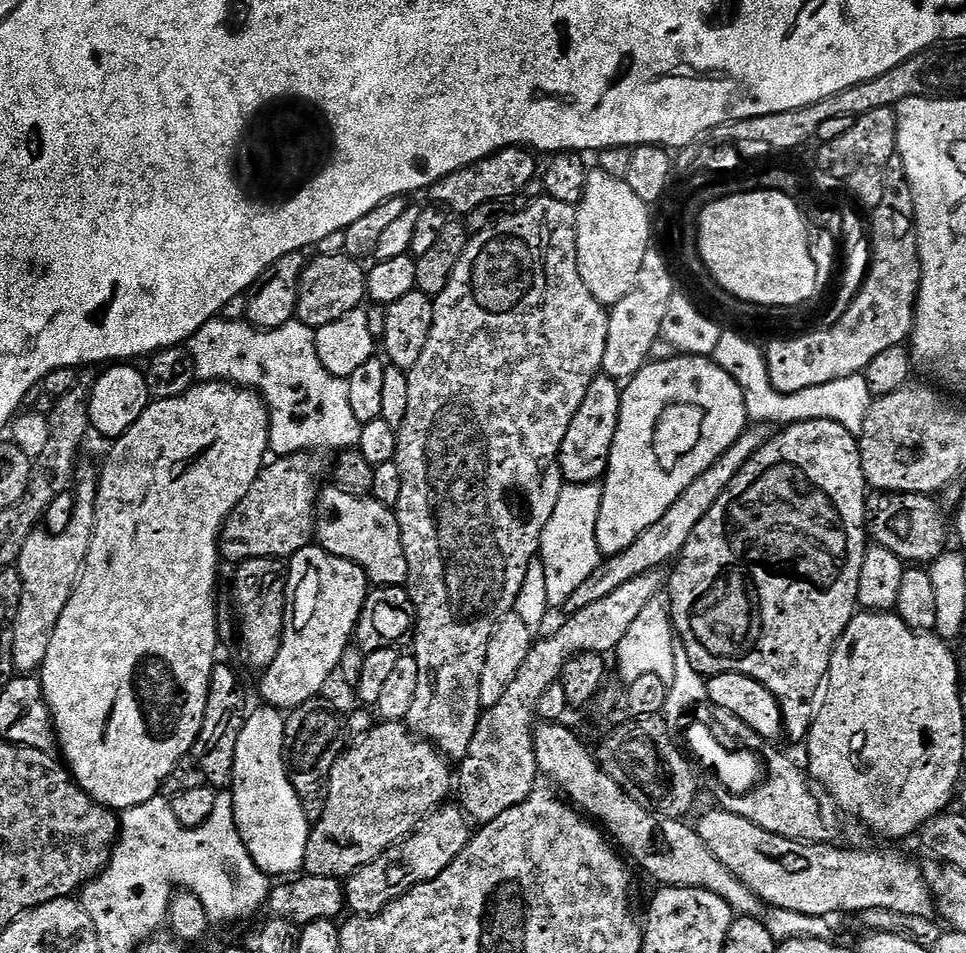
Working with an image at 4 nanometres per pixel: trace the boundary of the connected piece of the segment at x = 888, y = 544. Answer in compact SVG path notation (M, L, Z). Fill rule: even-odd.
M873 491L864 501L864 523L867 535L902 561L915 562L917 565L924 566L930 561L939 559L946 551L944 543L950 540L950 524L949 521L948 524L944 521L939 506L932 500L935 499L931 495L918 492Z

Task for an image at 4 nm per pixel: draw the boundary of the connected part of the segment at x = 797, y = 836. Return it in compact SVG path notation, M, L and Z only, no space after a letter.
M771 743L766 745L766 751L759 755L763 777L748 792L729 795L725 804L722 804L723 809L787 840L799 840L801 843L837 841L835 839L840 834L840 828L835 816L826 812L821 800L812 792L805 771L777 750Z

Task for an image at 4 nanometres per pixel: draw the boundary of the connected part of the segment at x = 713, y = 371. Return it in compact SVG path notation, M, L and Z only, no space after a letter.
M672 354L669 360L656 360L644 365L623 385L620 394L618 430L608 459L608 471L602 481L596 541L605 557L617 556L638 537L703 474L715 460L749 427L744 389L726 370L707 356Z

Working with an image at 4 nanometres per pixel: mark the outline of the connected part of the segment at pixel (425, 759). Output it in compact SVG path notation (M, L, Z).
M380 722L371 727L368 732L359 737L355 741L356 745L352 749L341 751L337 756L332 768L328 771L326 777L326 785L328 784L328 797L324 800L324 809L320 812L320 821L311 825L308 833L308 841L306 842L306 850L304 854L304 867L303 871L309 876L334 876L337 878L347 878L356 872L362 866L366 866L370 862L374 862L387 852L388 849L396 847L400 841L405 840L406 837L411 836L416 831L421 820L428 815L429 812L441 807L445 803L444 800L448 796L448 787L453 787L454 776L448 773L450 767L449 761L445 759L441 753L437 752L431 744L415 737L408 731L407 727L400 722Z

